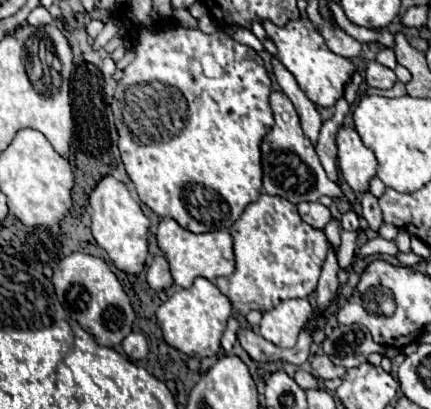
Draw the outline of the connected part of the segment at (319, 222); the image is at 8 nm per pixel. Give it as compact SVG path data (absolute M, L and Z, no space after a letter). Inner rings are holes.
M300 203L298 205L298 213L300 217L310 225L310 227L316 227L316 229L324 229L328 225L328 221L332 219L330 215L330 209L324 207L322 203Z

